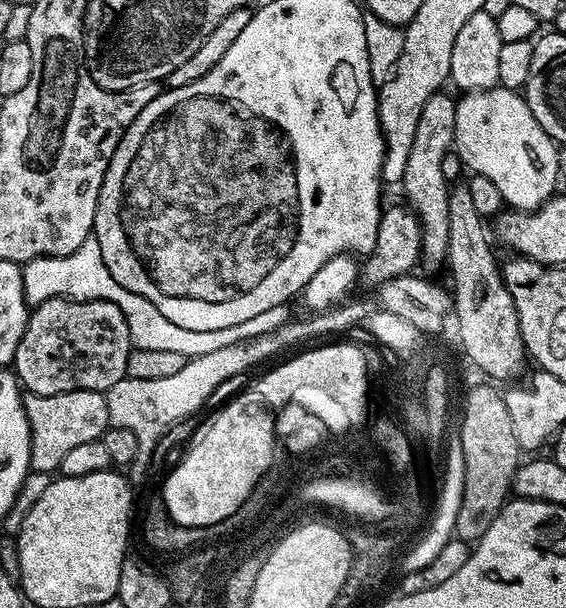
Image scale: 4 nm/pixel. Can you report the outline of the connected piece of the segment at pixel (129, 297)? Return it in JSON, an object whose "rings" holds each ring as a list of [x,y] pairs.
{"rings":[[[93,235],[80,246],[80,250],[67,256],[41,256],[26,261],[22,277],[26,303],[30,306],[57,296],[67,296],[73,300],[107,300],[120,306],[120,314],[124,314],[128,322],[130,343],[135,348],[126,367],[131,379],[151,380],[176,374],[184,368],[188,358],[212,354],[216,350],[224,350],[224,346],[241,344],[248,336],[247,329],[240,324],[224,330],[187,330],[184,326],[176,326],[176,322],[168,322],[168,318],[164,318],[164,314],[160,314],[160,310],[152,306],[148,298],[132,294],[132,290],[124,290],[124,286],[112,278],[108,266],[104,266],[100,242]]]}

